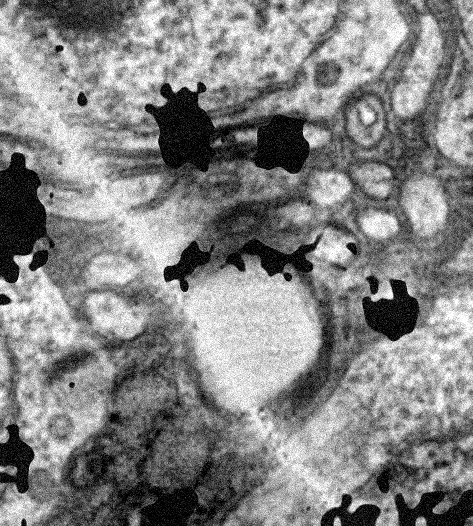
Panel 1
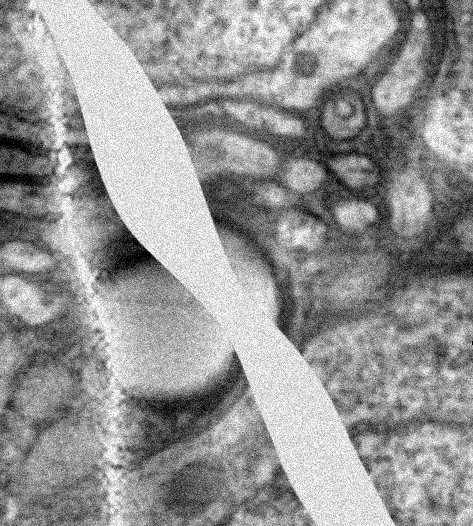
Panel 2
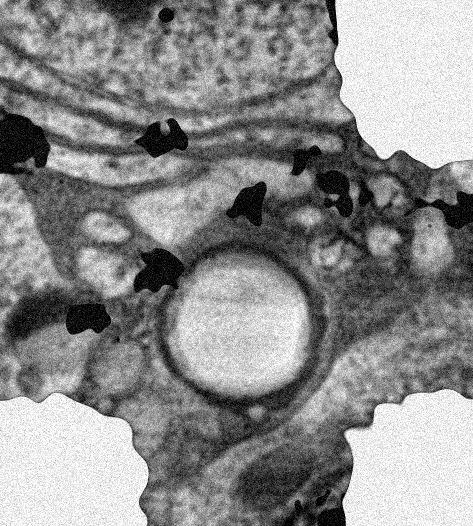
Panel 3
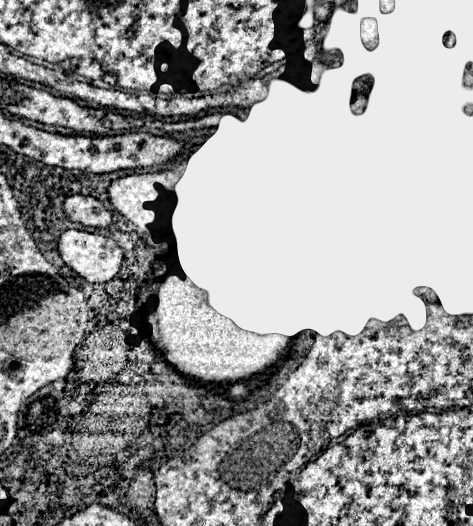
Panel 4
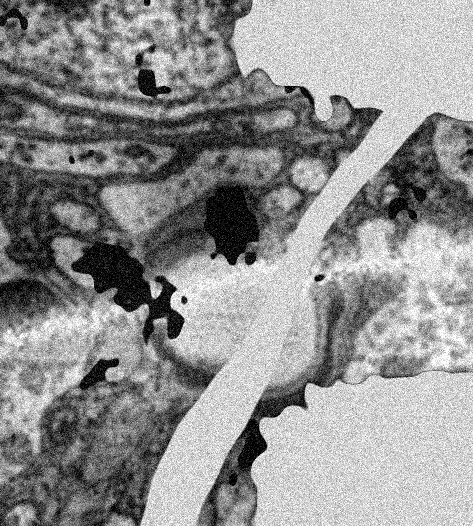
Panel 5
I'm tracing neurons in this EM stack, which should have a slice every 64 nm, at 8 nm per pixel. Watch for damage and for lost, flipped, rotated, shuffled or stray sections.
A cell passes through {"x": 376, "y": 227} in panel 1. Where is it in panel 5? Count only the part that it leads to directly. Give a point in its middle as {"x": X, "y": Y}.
{"x": 374, "y": 238}

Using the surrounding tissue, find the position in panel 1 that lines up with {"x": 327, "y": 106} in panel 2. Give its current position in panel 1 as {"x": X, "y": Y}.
{"x": 352, "y": 114}

